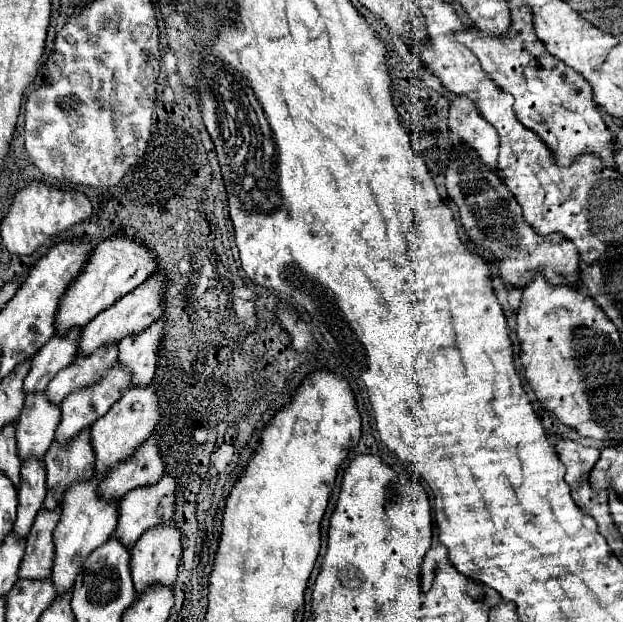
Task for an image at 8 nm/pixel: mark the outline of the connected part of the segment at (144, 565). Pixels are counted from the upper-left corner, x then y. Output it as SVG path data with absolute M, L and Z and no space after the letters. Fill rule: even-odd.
M157 524L149 528L131 548L131 576L137 592L153 584L173 586L177 580L177 564L181 558L181 530L175 524Z

